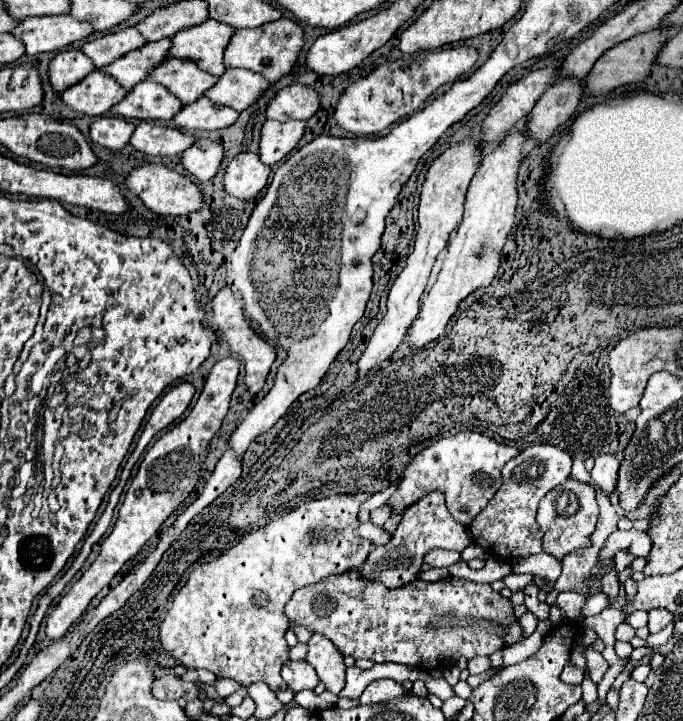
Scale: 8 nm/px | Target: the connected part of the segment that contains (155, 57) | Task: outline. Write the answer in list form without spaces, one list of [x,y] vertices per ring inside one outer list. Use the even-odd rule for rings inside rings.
[[[160,39],[154,43],[146,43],[136,51],[130,51],[126,55],[122,55],[120,59],[116,59],[114,63],[98,69],[106,75],[112,75],[114,79],[118,79],[118,83],[124,89],[132,89],[136,83],[146,79],[146,73],[156,67],[162,59],[168,57],[168,47],[170,47],[170,39]]]

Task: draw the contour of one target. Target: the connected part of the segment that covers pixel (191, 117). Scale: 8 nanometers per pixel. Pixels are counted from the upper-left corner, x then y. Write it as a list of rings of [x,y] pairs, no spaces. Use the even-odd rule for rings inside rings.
[[[200,97],[196,103],[184,105],[174,117],[174,127],[184,131],[216,131],[222,127],[230,127],[238,117],[238,111],[226,105],[216,105],[206,97]]]

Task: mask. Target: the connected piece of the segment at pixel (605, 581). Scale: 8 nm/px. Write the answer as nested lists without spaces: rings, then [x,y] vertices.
[[[612,563],[612,569],[606,573],[606,577],[602,577],[602,591],[610,597],[610,603],[618,595],[618,571],[616,571],[614,563]]]

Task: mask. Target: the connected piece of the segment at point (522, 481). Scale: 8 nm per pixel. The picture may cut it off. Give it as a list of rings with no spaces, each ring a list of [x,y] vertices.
[[[552,443],[530,445],[502,467],[502,487],[492,501],[474,517],[470,533],[480,547],[490,547],[492,555],[518,559],[542,551],[542,531],[536,523],[536,509],[548,489],[564,483],[570,477],[572,455]]]

